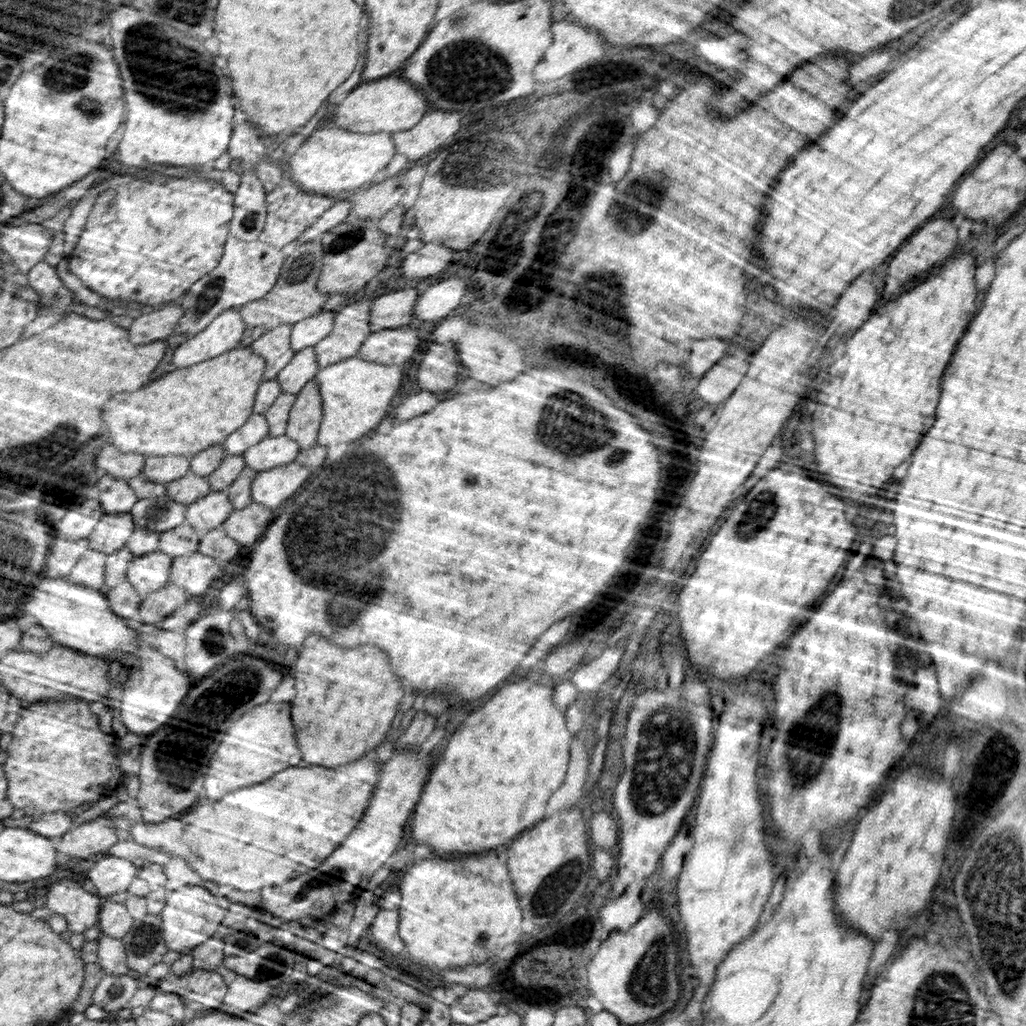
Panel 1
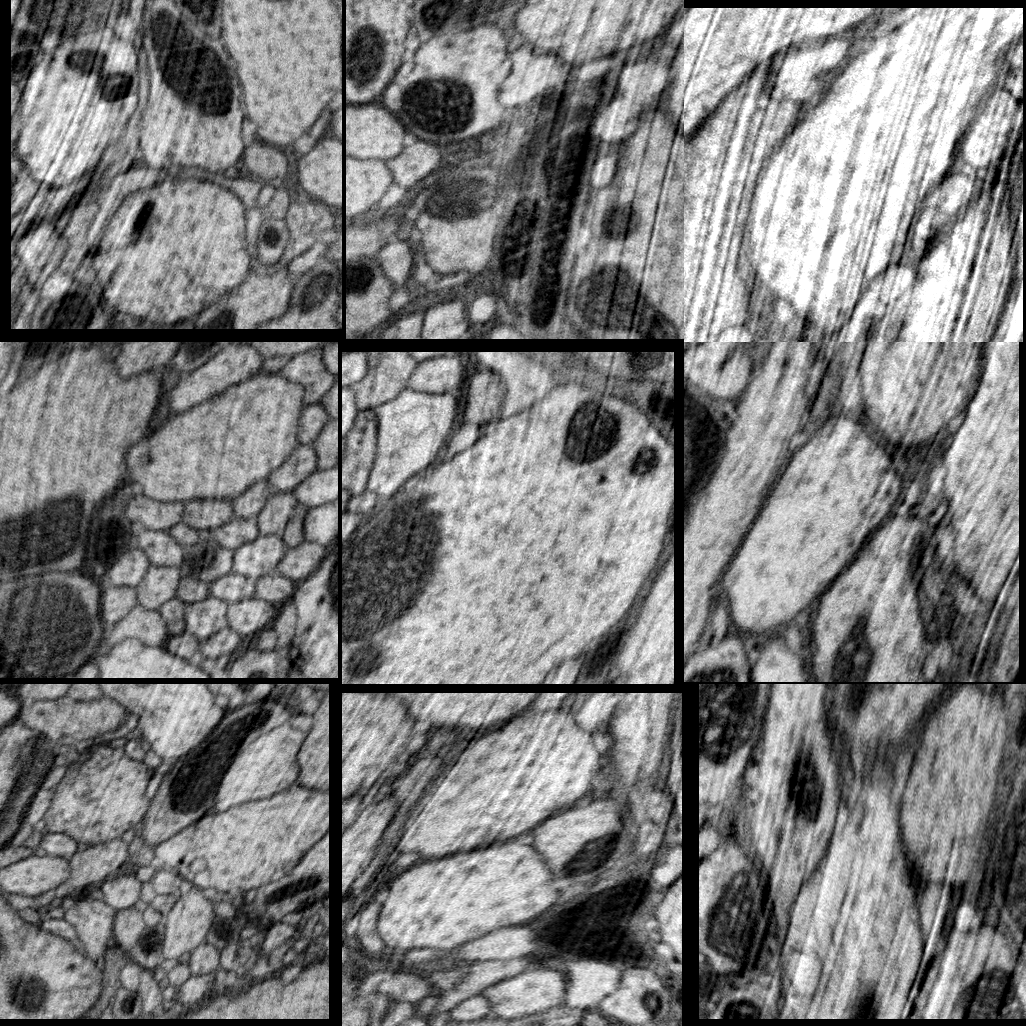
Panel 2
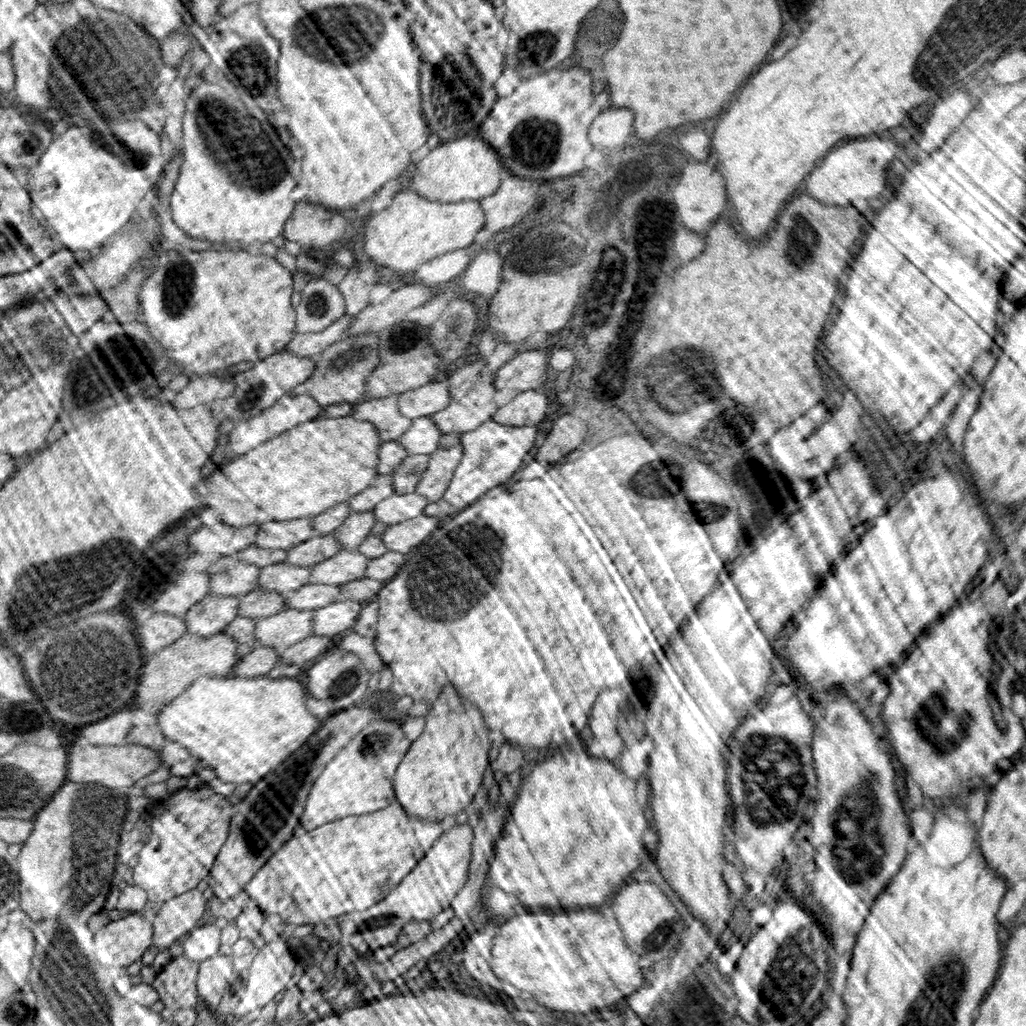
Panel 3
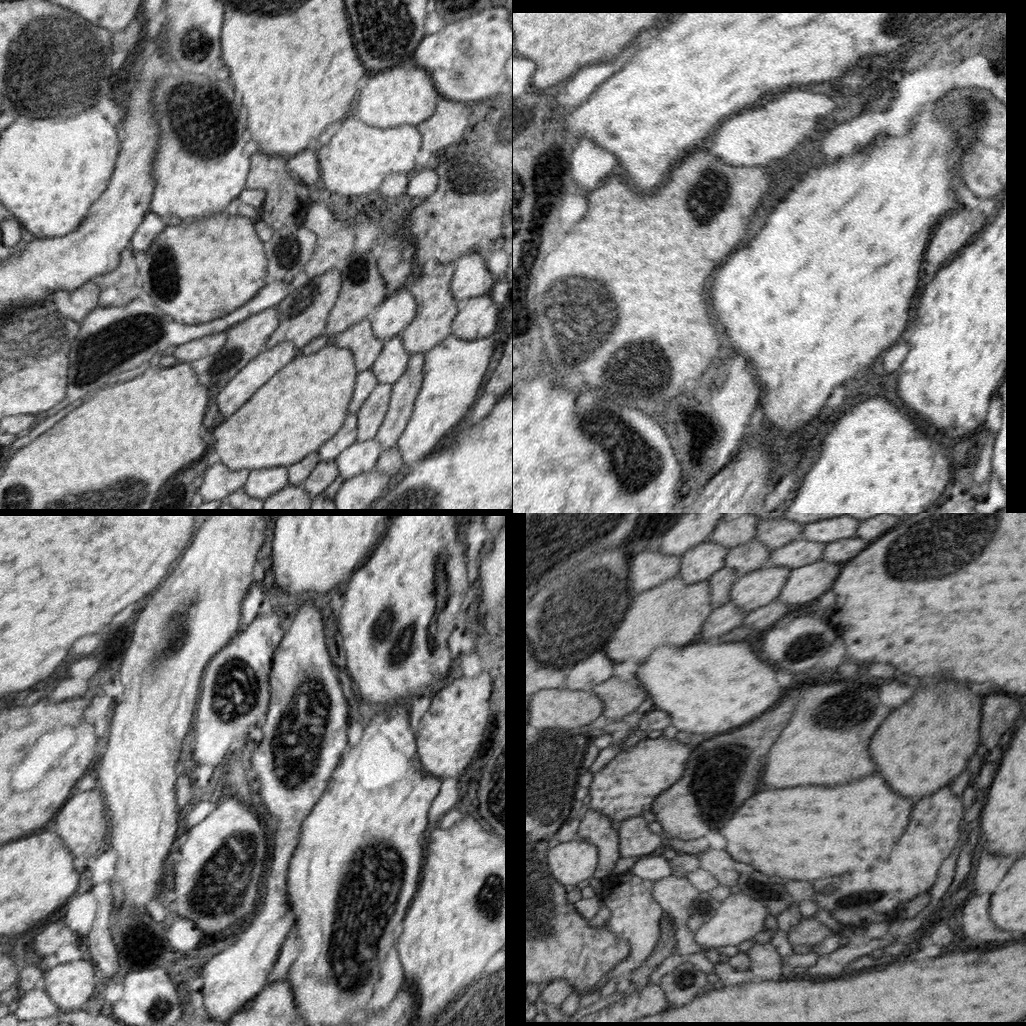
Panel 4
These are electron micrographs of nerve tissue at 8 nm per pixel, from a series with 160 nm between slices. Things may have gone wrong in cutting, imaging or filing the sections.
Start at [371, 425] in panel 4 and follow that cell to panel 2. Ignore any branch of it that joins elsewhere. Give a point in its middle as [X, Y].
[327, 447]

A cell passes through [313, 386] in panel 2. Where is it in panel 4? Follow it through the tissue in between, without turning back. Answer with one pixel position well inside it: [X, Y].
[361, 338]

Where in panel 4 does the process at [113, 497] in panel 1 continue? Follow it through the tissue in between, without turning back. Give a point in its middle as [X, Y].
[736, 528]

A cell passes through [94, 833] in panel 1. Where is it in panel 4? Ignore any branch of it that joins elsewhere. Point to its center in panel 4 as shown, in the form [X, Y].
[636, 842]

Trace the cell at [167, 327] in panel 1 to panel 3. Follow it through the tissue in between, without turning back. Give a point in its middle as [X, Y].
[202, 391]

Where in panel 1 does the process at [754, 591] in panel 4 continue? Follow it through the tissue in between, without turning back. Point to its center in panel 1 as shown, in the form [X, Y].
[149, 572]

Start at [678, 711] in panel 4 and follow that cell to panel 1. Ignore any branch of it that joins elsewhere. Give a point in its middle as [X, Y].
[79, 618]

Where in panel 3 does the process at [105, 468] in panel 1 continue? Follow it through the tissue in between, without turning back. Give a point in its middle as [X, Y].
[222, 539]

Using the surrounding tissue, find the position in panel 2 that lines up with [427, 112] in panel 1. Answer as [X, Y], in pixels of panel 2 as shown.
[405, 142]

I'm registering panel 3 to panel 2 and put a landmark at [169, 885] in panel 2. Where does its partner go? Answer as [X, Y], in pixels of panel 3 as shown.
[256, 921]

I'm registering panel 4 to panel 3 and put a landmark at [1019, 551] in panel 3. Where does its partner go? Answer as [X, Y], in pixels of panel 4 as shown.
[972, 491]

